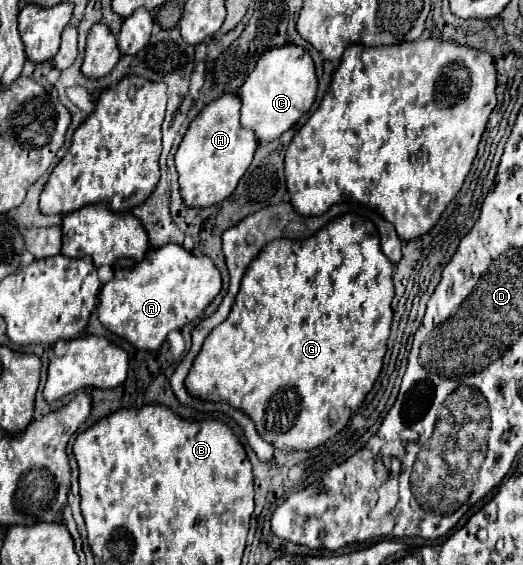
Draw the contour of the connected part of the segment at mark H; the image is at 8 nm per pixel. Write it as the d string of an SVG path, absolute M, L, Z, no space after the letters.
M224 94L210 102L190 124L180 148L176 152L176 170L180 182L180 194L188 208L208 208L228 198L244 172L248 170L256 152L256 136L238 122L240 98L236 94Z

